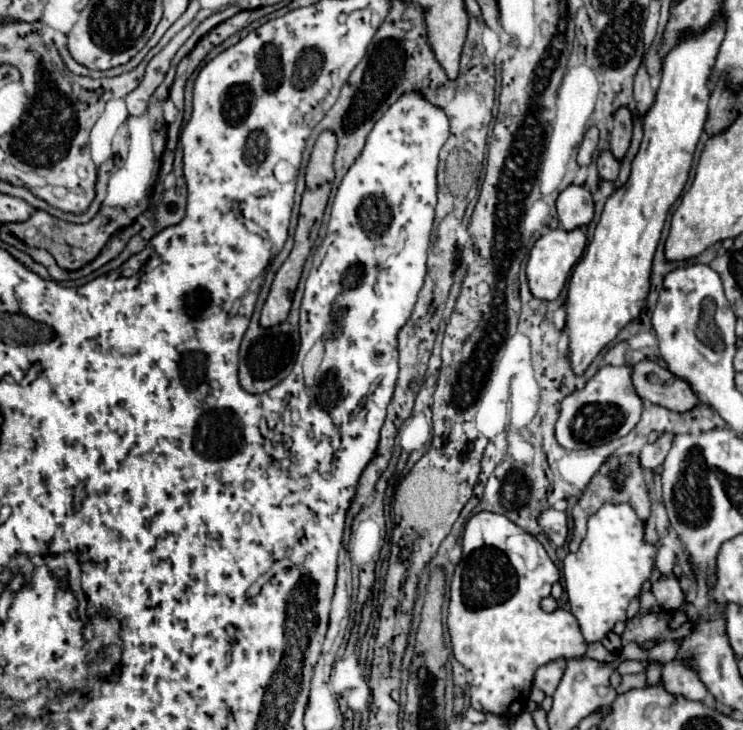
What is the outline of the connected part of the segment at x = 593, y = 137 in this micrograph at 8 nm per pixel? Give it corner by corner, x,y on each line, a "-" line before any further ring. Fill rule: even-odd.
589,128
585,132
585,138
579,146
579,156
577,156
577,164
579,166
589,166
593,160
593,152
597,148
597,140
599,140
599,130
597,128

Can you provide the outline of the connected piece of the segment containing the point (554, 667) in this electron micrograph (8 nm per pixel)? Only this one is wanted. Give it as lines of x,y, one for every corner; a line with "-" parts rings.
559,658
559,660
553,660
551,664
543,664
537,672
535,672
535,680
533,680
533,686
543,690
547,696
553,696
553,692
557,690
561,678
563,678
563,672
565,672
565,660

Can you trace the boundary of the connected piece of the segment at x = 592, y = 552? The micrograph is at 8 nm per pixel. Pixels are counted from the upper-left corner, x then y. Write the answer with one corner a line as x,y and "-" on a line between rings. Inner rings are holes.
603,504
587,526
587,536
577,552
563,560
565,590
569,608
579,620
587,642
599,642
617,622
625,622
627,604
651,578
659,546
645,542
645,522
639,520
631,504

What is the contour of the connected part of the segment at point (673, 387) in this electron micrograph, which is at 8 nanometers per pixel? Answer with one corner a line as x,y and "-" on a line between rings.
651,360
633,366
633,384
643,400
675,412
687,412
699,404
699,398
685,380

